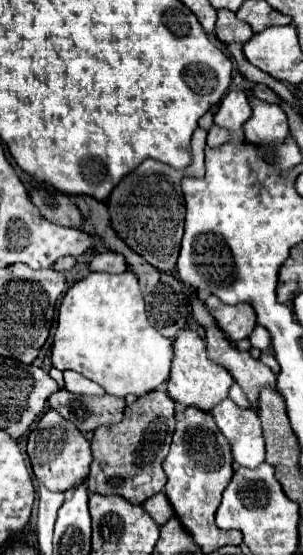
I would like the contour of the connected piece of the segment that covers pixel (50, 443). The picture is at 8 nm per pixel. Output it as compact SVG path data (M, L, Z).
M52 408L42 414L38 426L28 436L28 458L34 476L52 492L66 492L84 482L92 464L90 442L80 430L76 430L76 426L72 426L72 422L60 418L60 414L56 414Z

